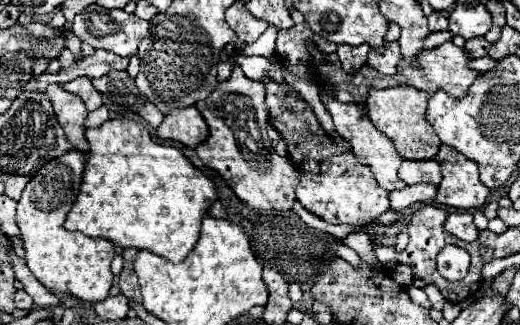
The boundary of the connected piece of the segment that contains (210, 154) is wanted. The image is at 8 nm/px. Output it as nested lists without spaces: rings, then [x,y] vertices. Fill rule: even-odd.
[[[234,67],[228,81],[218,83],[208,99],[194,105],[210,127],[210,137],[196,147],[196,153],[208,169],[222,175],[226,185],[246,207],[282,213],[290,211],[296,201],[294,189],[296,183],[300,183],[300,171],[290,165],[288,157],[278,157],[274,153],[266,135],[268,109],[264,97],[264,83],[248,79],[240,67]]]

